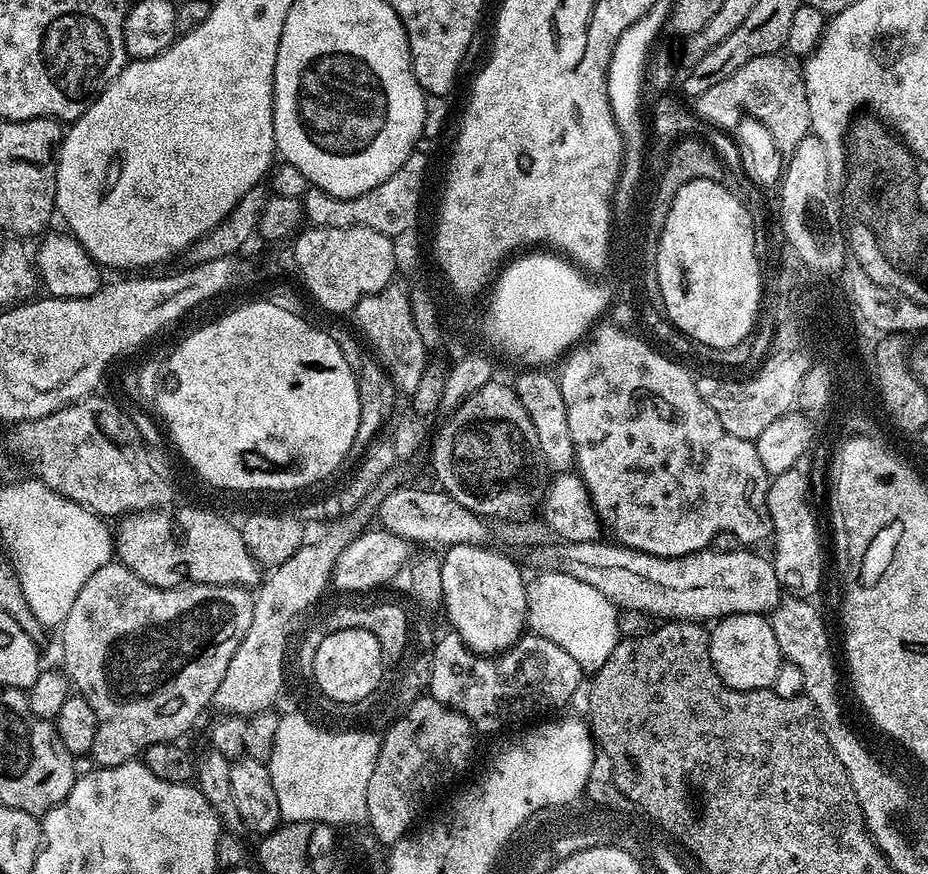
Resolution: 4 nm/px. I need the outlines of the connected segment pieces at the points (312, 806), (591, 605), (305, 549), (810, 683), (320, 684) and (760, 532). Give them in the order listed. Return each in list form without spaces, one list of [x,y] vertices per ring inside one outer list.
[[[296,714],[296,716],[281,715],[280,725],[278,726],[278,738],[274,738],[272,757],[266,762],[268,773],[274,782],[274,790],[278,794],[278,810],[280,811],[281,821],[302,822],[303,820],[317,820],[319,824],[331,824],[333,826],[360,823],[363,825],[368,818],[368,811],[366,810],[366,786],[370,786],[370,774],[374,774],[374,766],[380,753],[380,741],[380,736],[375,739],[372,736],[325,736],[323,732],[317,732],[316,729],[308,727],[303,714]]]
[[[540,570],[535,575],[526,584],[527,627],[537,636],[550,638],[554,646],[562,646],[562,650],[566,650],[566,654],[578,662],[581,673],[595,674],[606,658],[610,658],[614,646],[622,638],[622,620],[616,605],[609,602],[606,594],[598,594],[594,586],[578,582],[578,578],[570,578],[570,574]]]
[[[336,522],[331,525],[325,540],[317,544],[305,542],[286,562],[275,565],[272,572],[263,577],[262,583],[255,589],[252,601],[252,621],[250,630],[240,638],[238,650],[234,650],[234,658],[230,658],[230,666],[226,666],[226,678],[218,686],[212,704],[220,714],[251,714],[266,712],[273,707],[272,703],[280,696],[280,687],[284,684],[284,651],[288,648],[288,631],[296,620],[299,612],[304,612],[327,588],[330,588],[332,573],[336,570],[336,560],[340,552],[358,535],[358,528],[346,522]]]
[[[788,594],[772,609],[770,619],[774,638],[778,638],[781,657],[802,670],[806,682],[804,695],[816,707],[820,729],[826,734],[838,762],[842,762],[843,767],[848,764],[873,764],[877,757],[864,749],[863,742],[854,733],[848,732],[848,724],[840,713],[840,692],[836,689],[836,660],[832,657],[832,644],[828,641],[828,632],[824,629],[824,620],[820,617],[819,610],[807,599]]]
[[[346,629],[323,639],[322,646],[314,655],[311,679],[326,698],[338,703],[350,703],[373,693],[385,675],[379,638],[364,629]]]
[[[604,322],[591,333],[592,345],[583,352],[582,347],[576,346],[563,357],[559,365],[558,379],[562,390],[562,402],[566,406],[566,422],[570,426],[570,438],[576,451],[575,467],[588,487],[592,498],[594,511],[600,517],[603,527],[612,531],[611,539],[617,544],[625,544],[646,554],[655,556],[685,556],[695,552],[703,552],[709,547],[711,540],[722,531],[736,534],[741,545],[756,546],[759,540],[768,540],[772,531],[772,523],[768,517],[768,485],[770,477],[762,466],[762,458],[758,458],[758,450],[751,440],[734,438],[722,422],[718,422],[718,414],[702,402],[702,394],[698,394],[696,380],[682,365],[676,364],[675,359],[669,358],[663,352],[652,348],[644,340],[631,336],[616,322]]]

